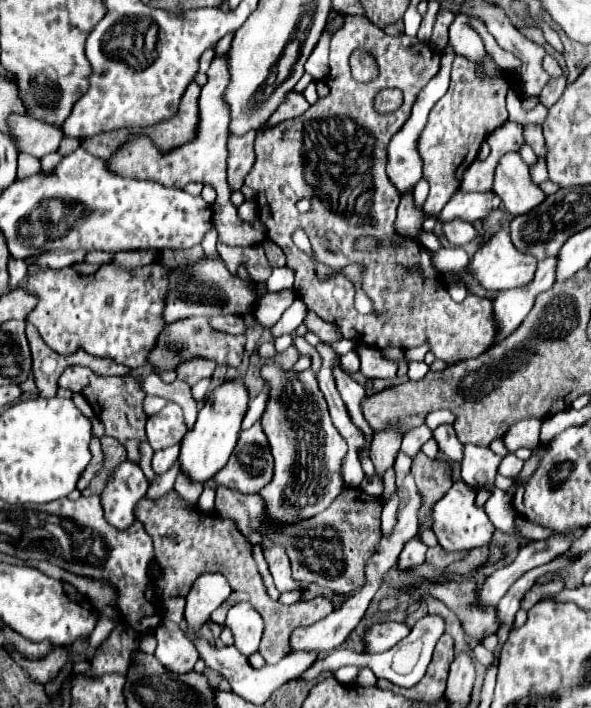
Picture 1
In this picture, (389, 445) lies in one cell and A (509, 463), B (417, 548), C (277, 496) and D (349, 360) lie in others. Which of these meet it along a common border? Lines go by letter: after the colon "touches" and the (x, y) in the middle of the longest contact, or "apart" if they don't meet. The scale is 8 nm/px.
A: apart
B: apart
C: apart
D: apart

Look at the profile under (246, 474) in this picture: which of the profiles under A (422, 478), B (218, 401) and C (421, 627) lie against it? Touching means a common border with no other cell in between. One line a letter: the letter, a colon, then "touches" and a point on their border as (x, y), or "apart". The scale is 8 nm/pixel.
A: apart
B: touches (229, 456)
C: apart

